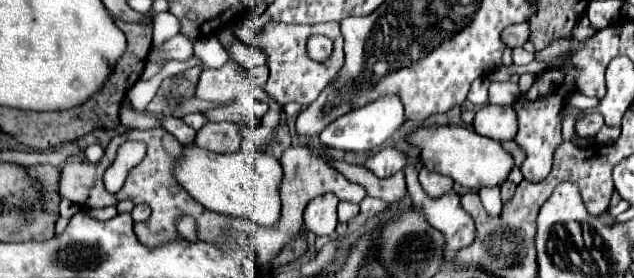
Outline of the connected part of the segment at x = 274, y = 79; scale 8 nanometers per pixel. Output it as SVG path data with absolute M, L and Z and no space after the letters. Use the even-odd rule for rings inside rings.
M269 23L265 25L263 33L259 35L257 47L261 47L267 53L267 67L271 71L269 81L265 83L265 91L273 95L281 105L289 101L297 101L303 107L307 107L311 101L317 99L323 87L327 87L339 73L343 65L343 37L339 23L321 23L321 25L285 25L285 23ZM311 35L327 35L335 41L333 55L325 63L317 63L307 57L305 43Z

